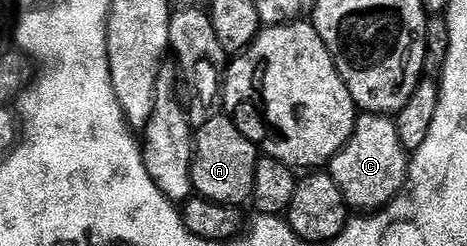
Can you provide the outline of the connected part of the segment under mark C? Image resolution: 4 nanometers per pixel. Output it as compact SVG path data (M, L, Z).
M358 114L353 128L353 136L346 141L341 152L327 165L327 173L333 179L342 198L345 199L346 208L357 210L357 213L376 213L389 206L402 187L409 174L409 159L401 139L397 136L399 127L390 116Z

